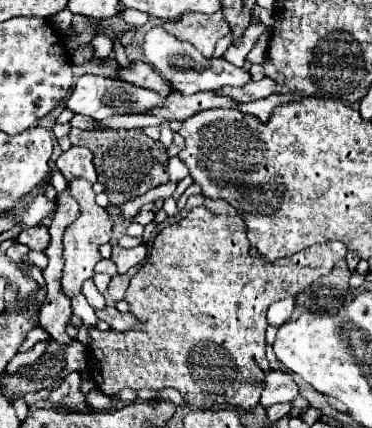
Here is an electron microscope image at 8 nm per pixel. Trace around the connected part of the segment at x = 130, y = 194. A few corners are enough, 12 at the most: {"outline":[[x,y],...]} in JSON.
{"outline":[[70,129],[94,153],[112,205],[168,183],[168,155],[140,131]]}

